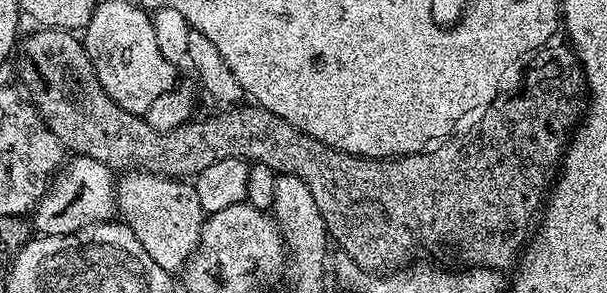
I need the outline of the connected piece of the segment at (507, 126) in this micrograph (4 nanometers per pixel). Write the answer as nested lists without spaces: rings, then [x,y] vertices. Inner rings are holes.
[[[38,27],[35,30],[35,33],[27,41],[25,38],[21,42],[20,52],[17,54],[17,57],[19,56],[18,61],[16,57],[16,73],[20,81],[22,77],[23,83],[26,84],[27,90],[25,89],[25,92],[28,94],[29,100],[34,102],[34,108],[38,110],[38,113],[44,119],[44,123],[52,131],[52,135],[56,135],[60,139],[63,150],[88,159],[100,159],[100,163],[104,163],[109,169],[115,171],[145,171],[175,179],[193,179],[198,176],[200,171],[204,171],[204,167],[212,167],[212,163],[216,163],[220,159],[232,159],[233,157],[241,157],[247,163],[259,161],[268,167],[272,167],[275,174],[278,175],[290,173],[293,177],[300,178],[312,191],[312,195],[316,199],[316,207],[324,219],[326,232],[332,238],[333,244],[335,241],[342,248],[341,252],[345,256],[349,257],[351,261],[355,261],[362,270],[371,275],[385,275],[391,271],[397,271],[409,266],[415,260],[413,257],[421,249],[426,253],[443,253],[446,257],[455,257],[456,260],[463,261],[461,264],[466,267],[496,269],[499,271],[506,271],[506,268],[508,268],[507,270],[509,270],[517,262],[522,250],[526,248],[532,236],[532,226],[543,208],[548,196],[548,190],[556,180],[556,174],[559,172],[560,162],[565,154],[567,144],[584,113],[586,77],[582,73],[582,64],[579,63],[578,56],[575,55],[573,48],[569,44],[557,45],[557,43],[551,43],[533,54],[532,60],[529,62],[529,64],[531,63],[530,70],[523,75],[522,82],[507,97],[505,94],[499,96],[498,100],[493,101],[480,114],[477,121],[466,127],[470,129],[463,128],[457,135],[451,135],[421,153],[407,153],[405,157],[383,159],[381,157],[358,157],[354,153],[345,153],[339,149],[334,149],[328,143],[324,143],[312,135],[301,133],[299,129],[292,127],[292,123],[280,119],[280,115],[272,115],[272,111],[268,111],[263,105],[255,105],[253,103],[242,103],[237,107],[226,107],[221,110],[223,113],[218,113],[215,117],[208,118],[207,121],[191,119],[172,131],[157,133],[152,127],[148,127],[145,116],[124,111],[124,107],[117,105],[108,95],[108,91],[104,91],[104,87],[92,67],[92,59],[88,55],[85,44],[79,38],[77,41],[74,38],[77,36],[71,30],[55,29],[53,27]]]

